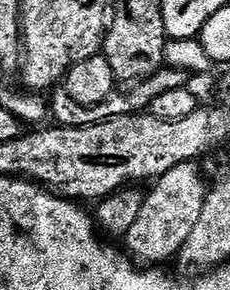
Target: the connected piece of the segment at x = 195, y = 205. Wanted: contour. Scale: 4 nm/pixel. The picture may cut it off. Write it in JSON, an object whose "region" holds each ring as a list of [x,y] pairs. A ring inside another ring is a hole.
{"region":[[[196,163],[180,164],[175,166],[175,170],[167,170],[167,174],[157,177],[152,181],[151,187],[145,192],[143,210],[139,210],[139,218],[135,218],[135,226],[123,238],[123,248],[134,261],[140,262],[145,266],[161,266],[178,255],[181,247],[191,238],[191,229],[195,227],[195,222],[199,222],[199,214],[203,210],[207,183],[201,177],[201,172],[197,169]]]}

